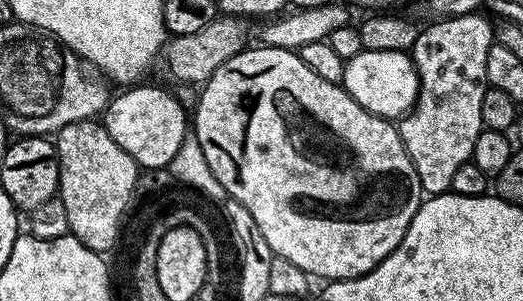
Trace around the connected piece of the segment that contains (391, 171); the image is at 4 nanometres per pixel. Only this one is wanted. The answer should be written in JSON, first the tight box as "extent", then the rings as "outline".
{"extent":[193,44,425,280],"outline":[[[255,44],[225,60],[225,64],[221,64],[221,68],[217,68],[217,72],[213,72],[213,76],[209,76],[209,80],[202,83],[200,90],[203,91],[199,94],[195,114],[193,110],[193,137],[201,144],[201,152],[205,152],[205,161],[209,163],[213,176],[226,188],[227,198],[249,208],[249,216],[257,220],[257,228],[261,228],[261,236],[265,236],[265,244],[269,244],[274,257],[297,264],[297,268],[301,268],[312,279],[342,280],[360,278],[362,274],[377,268],[377,264],[381,264],[381,260],[385,260],[385,256],[392,254],[397,244],[401,244],[409,224],[413,224],[413,216],[417,216],[419,206],[425,200],[425,195],[394,121],[370,114],[347,94],[340,83],[321,80],[317,72],[305,68],[296,51],[276,46]]]}

